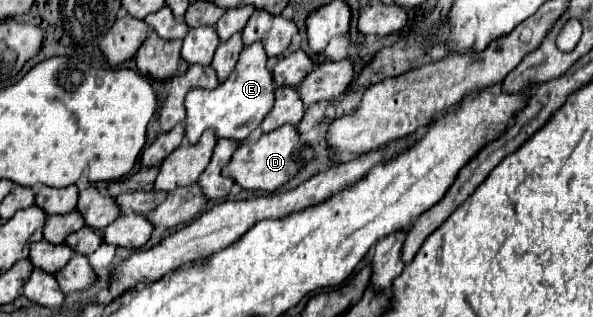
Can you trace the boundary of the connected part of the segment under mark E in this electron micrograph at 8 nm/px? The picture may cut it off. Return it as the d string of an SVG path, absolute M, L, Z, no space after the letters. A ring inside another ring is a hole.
M252 44L240 52L240 60L228 76L226 82L222 82L214 90L202 90L194 88L188 92L184 104L186 104L186 120L184 120L184 136L188 144L196 144L204 130L214 130L216 138L228 138L236 142L244 142L252 130L260 126L264 116L272 110L274 104L274 82L272 74L266 68L266 54L262 44Z

